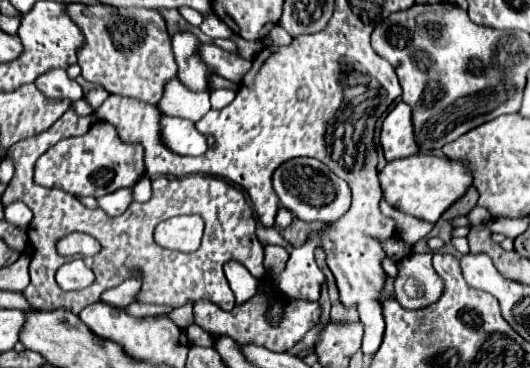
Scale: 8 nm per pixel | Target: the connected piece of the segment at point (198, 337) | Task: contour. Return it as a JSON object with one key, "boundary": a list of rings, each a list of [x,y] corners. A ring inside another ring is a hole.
{"boundary":[[[197,324],[187,326],[187,336],[189,336],[189,342],[195,346],[211,346],[213,348],[213,336],[209,332],[205,332],[203,328],[199,328]]]}

